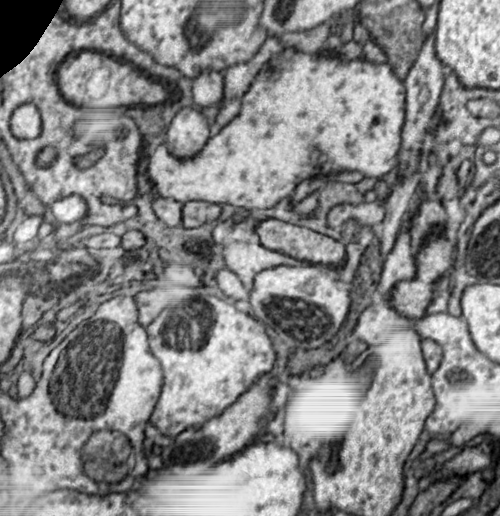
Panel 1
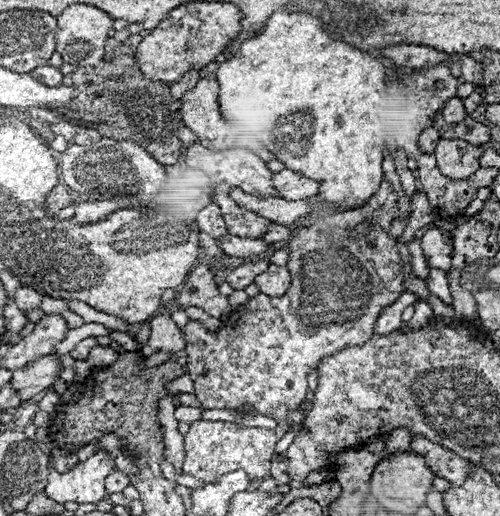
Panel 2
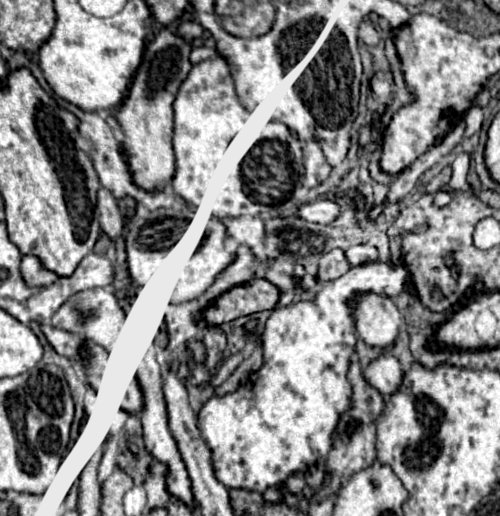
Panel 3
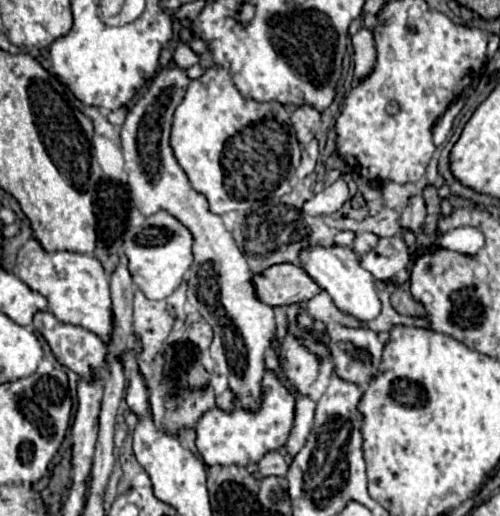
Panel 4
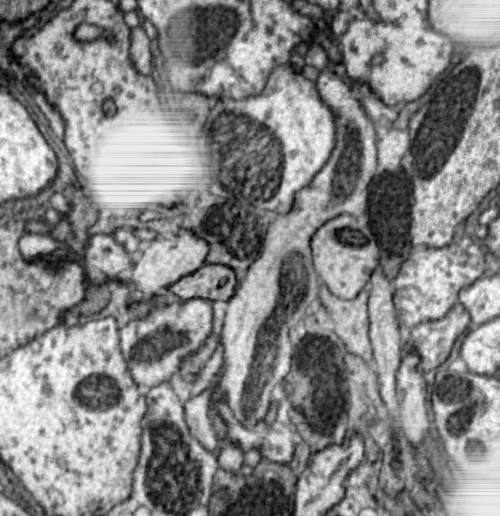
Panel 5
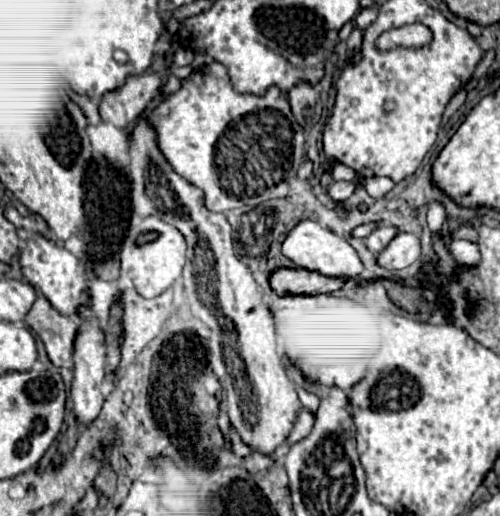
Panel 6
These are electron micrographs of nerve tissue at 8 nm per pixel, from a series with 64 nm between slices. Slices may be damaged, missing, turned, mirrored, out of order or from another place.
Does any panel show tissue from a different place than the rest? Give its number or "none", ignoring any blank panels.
2

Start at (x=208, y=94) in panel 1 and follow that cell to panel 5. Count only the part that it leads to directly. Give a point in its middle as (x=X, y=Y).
(x=153, y=346)

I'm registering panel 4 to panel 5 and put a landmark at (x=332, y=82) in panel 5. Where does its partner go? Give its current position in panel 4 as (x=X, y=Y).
(x=167, y=82)

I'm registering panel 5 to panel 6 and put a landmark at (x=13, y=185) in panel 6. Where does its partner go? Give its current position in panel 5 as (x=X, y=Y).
(x=486, y=185)

